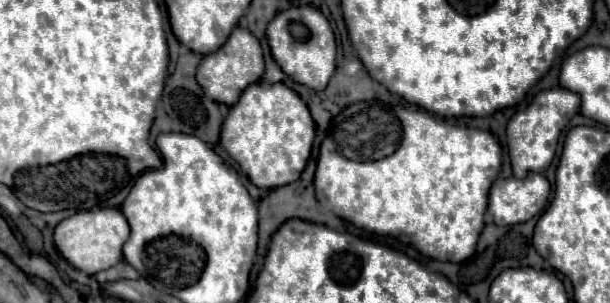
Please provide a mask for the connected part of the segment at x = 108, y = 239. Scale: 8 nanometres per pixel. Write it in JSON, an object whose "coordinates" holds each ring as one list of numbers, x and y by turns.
{"coordinates":[[93,209,81,211,63,219,55,227,55,247,79,271,95,275,117,265,123,259,123,243,129,239,129,223,121,209]]}

